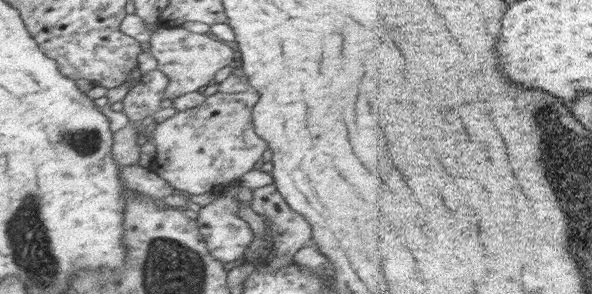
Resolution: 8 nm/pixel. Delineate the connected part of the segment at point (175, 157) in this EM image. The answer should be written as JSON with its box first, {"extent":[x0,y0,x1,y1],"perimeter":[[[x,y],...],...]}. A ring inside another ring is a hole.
{"extent":[148,90,268,195],"perimeter":[[[254,90],[237,92],[230,98],[208,107],[203,101],[203,111],[199,125],[193,125],[194,108],[177,112],[174,116],[158,123],[151,137],[155,155],[148,161],[151,171],[187,195],[201,195],[212,191],[215,185],[232,186],[244,173],[259,166],[263,152],[268,149],[267,142],[253,131],[231,131],[241,127],[239,123],[249,117],[252,119],[254,105],[260,95]]]}

